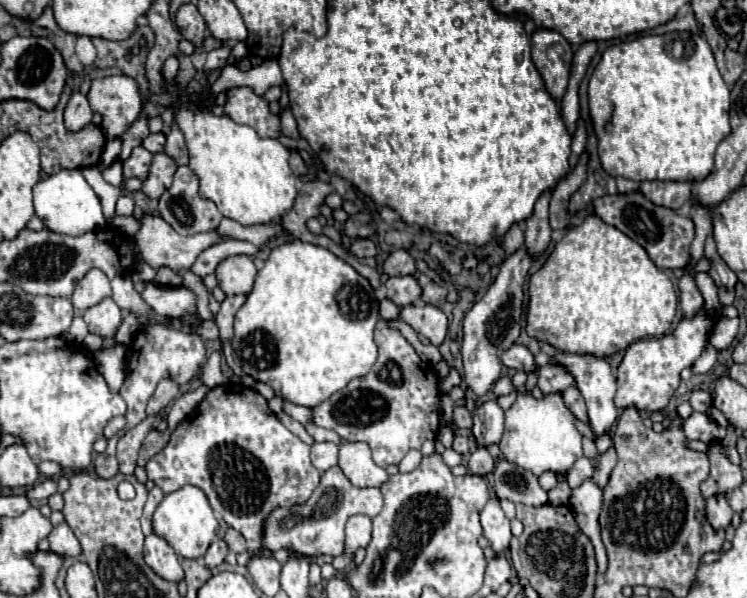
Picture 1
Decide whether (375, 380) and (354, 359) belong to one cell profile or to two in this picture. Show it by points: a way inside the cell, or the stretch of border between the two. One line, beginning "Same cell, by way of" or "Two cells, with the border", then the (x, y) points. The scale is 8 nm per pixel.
Two cells, with the border (344, 388), (352, 379), (364, 377), (364, 375), (367, 375), (372, 370), (374, 363), (377, 361), (377, 345), (374, 343), (374, 340)

